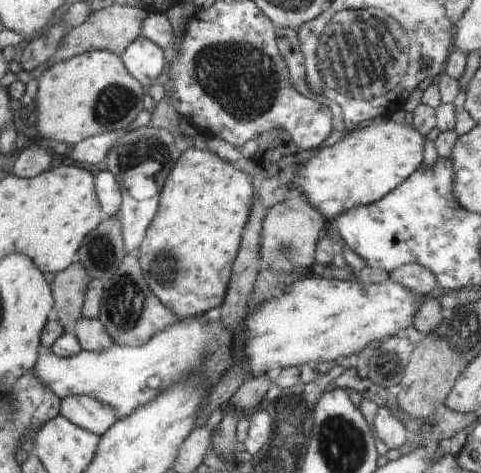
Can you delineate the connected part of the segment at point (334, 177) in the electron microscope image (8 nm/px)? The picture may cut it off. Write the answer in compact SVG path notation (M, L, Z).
M400 116L391 117L386 122L370 122L364 128L349 131L336 144L314 151L316 156L312 156L308 162L304 162L298 170L300 174L298 174L297 192L304 194L304 198L308 198L308 202L316 210L320 210L320 214L328 223L331 223L342 212L346 212L354 206L374 204L402 184L413 172L416 172L423 164L424 142L425 137L420 136L420 132Z

